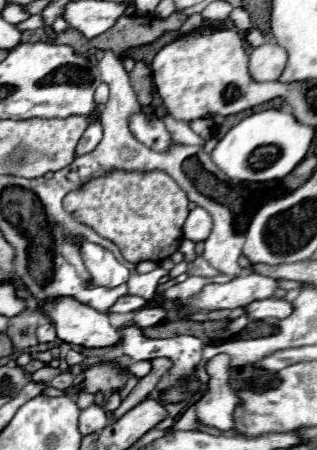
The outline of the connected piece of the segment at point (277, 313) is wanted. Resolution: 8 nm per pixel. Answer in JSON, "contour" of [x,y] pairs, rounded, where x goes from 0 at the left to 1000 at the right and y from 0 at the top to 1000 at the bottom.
{"contour":[[[814,664],[814,669],[795,669],[770,682],[776,691],[776,704],[782,709],[801,709],[801,713],[820,713],[820,709],[896,709],[921,696],[921,678],[896,664]]]}

